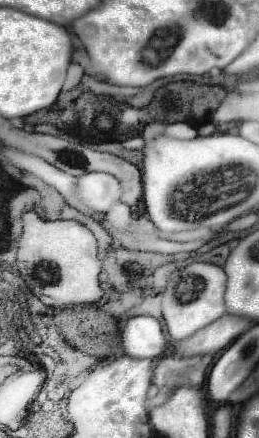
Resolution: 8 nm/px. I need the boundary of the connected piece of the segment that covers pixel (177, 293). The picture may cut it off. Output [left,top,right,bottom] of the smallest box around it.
[162,261,226,341]

